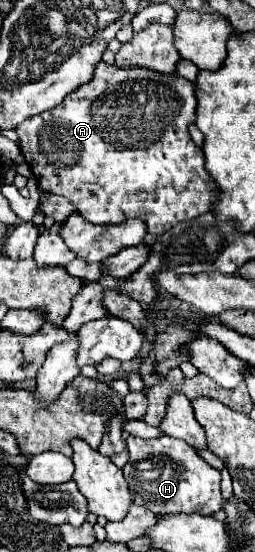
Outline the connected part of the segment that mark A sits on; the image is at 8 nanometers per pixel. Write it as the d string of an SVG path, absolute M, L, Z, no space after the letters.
M100 62L96 66L94 78L80 86L76 92L72 92L70 96L64 98L64 102L60 102L54 110L46 110L46 114L38 114L38 118L28 118L26 122L22 122L16 132L20 136L20 150L22 156L26 158L26 162L30 164L30 170L34 172L38 184L42 186L42 190L50 192L50 194L60 194L66 196L74 206L76 212L80 216L84 216L88 222L94 224L116 224L128 218L140 218L146 222L148 232L150 234L164 234L166 230L170 230L174 224L184 222L184 220L192 220L204 212L210 210L210 202L214 202L214 198L218 198L218 190L214 190L214 182L210 182L210 174L206 174L204 168L204 158L202 158L202 150L192 142L188 126L194 124L194 114L196 114L196 96L194 96L194 82L178 76L178 74L158 74L154 70L146 70L146 68L120 68L116 64L106 64Z

